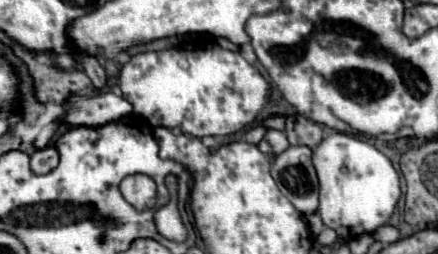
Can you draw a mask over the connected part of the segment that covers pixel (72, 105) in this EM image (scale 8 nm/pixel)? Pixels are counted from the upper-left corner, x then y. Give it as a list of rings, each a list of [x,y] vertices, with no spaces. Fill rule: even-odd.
[[[100,93],[96,97],[72,97],[66,103],[66,115],[64,121],[72,125],[84,125],[84,127],[100,127],[110,121],[118,121],[132,113],[132,105],[114,95],[114,93]]]

